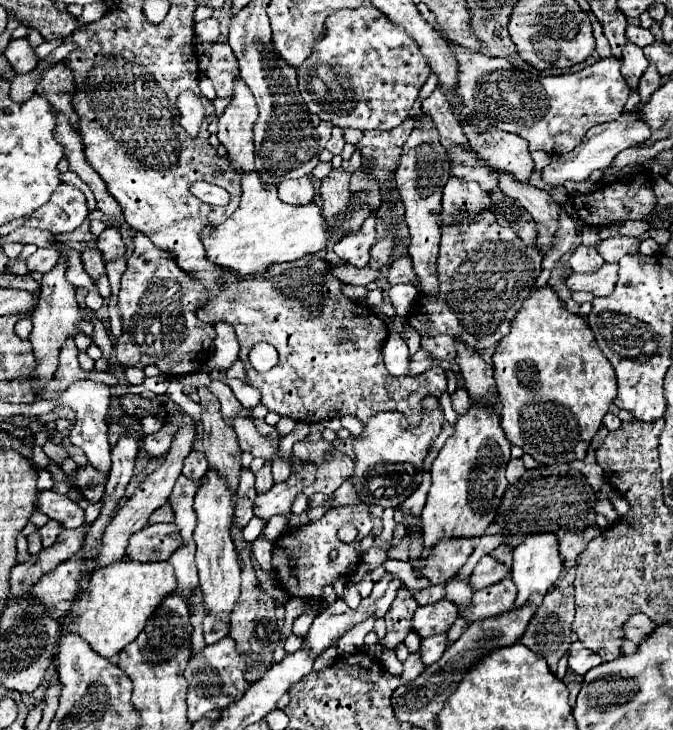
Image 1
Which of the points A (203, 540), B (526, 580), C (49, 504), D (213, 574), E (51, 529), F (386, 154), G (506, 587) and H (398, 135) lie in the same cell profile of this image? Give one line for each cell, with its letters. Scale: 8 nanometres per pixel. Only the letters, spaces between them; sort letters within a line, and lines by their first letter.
A D
B
C
E
F H
G

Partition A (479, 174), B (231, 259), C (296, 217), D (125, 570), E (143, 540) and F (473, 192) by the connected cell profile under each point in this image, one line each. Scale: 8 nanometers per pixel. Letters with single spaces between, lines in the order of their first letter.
A
B C
D
E
F

